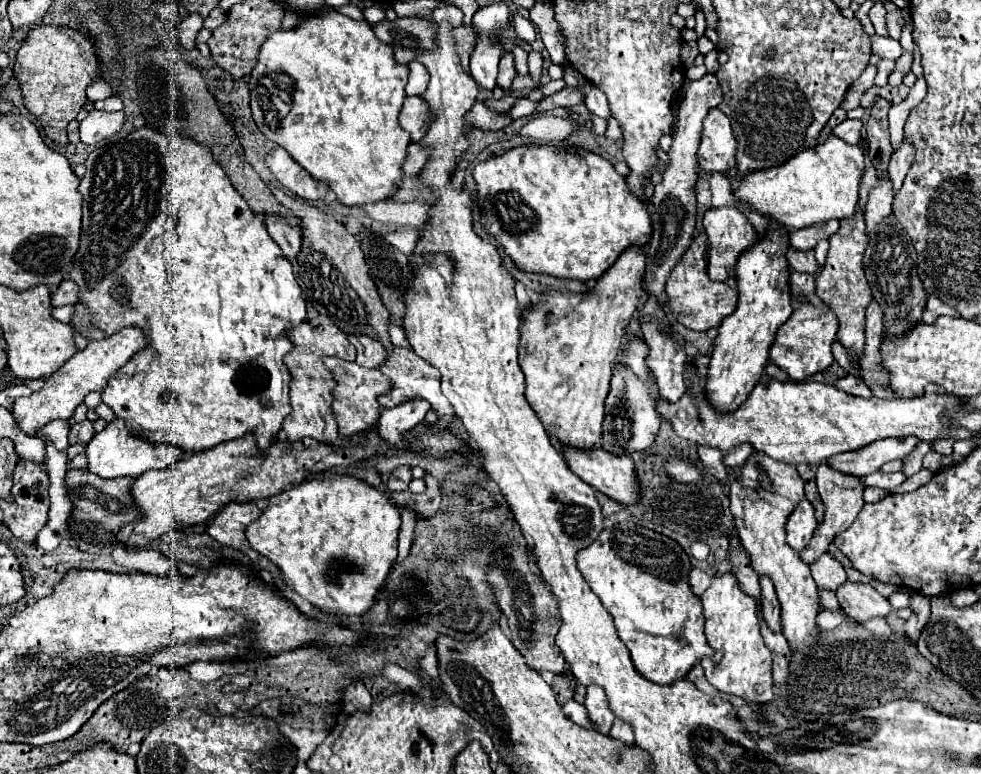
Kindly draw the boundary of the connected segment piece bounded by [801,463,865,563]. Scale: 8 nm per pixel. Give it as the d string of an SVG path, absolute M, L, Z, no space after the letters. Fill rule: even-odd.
M823 463L819 469L817 469L817 489L819 489L819 495L823 499L823 505L825 505L825 519L823 523L817 527L813 539L809 541L809 545L801 551L801 559L805 563L813 563L819 555L823 555L827 551L827 545L835 539L835 535L839 535L841 531L845 531L847 527L851 527L851 523L857 519L857 515L861 513L865 501L863 501L863 491L865 491L865 485L861 481L861 477L855 477L855 475L845 475L841 471L833 471L829 467L829 463Z

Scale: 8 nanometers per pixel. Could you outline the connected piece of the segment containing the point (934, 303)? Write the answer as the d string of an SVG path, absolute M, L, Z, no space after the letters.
M931 295L929 299L927 299L927 305L925 305L925 323L933 323L939 315L953 315L953 317L957 317L959 313L953 309L953 307L949 307L949 305L945 305L941 299L937 299L935 295Z

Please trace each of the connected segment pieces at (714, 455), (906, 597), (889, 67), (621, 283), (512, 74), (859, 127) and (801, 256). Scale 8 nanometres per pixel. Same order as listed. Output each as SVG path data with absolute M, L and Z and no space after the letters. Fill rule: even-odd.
M697 447L699 449L699 457L701 461L705 463L707 471L719 481L719 483L725 483L729 479L729 471L727 467L723 465L723 451L717 451L713 447Z
M903 591L893 593L893 595L889 597L889 601L891 601L893 609L903 609L903 607L909 607L909 605L911 605L911 593L903 593Z
M879 61L879 63L877 63L875 85L879 85L879 87L887 85L887 79L889 79L889 75L893 73L893 69L895 69L895 61Z
M633 245L629 249L625 249L619 259L615 261L613 267L609 267L609 271L605 271L595 287L587 293L557 293L557 291L547 291L545 293L545 299L539 301L539 305L533 305L527 313L523 313L523 319L521 319L521 343L519 343L519 365L525 373L525 379L527 379L527 391L525 391L525 397L527 397L527 403L533 405L533 411L535 415L539 417L539 421L543 423L545 431L549 435L555 435L563 445L569 445L569 447L575 447L575 449L595 449L597 447L597 441L601 439L601 427L603 427L603 419L605 419L605 397L609 393L609 379L611 379L611 371L613 371L613 361L619 353L619 347L621 347L621 335L625 333L625 325L629 323L629 319L633 317L633 313L637 311L637 305L639 305L639 299L643 295L643 289L641 289L641 275L645 275L645 251L639 247L639 245ZM547 311L553 315L551 321L545 319Z
M507 53L501 57L501 63L499 63L499 75L497 75L497 85L501 89L509 89L513 79L517 77L517 71L515 71L515 65L513 65L513 55Z
M845 119L843 123L839 123L833 133L837 137L841 137L847 143L857 143L861 141L861 131L863 131L863 121L861 119Z
M789 249L787 251L787 261L789 265L799 271L799 273L819 273L819 265L817 259L813 255L813 251L797 251L797 249Z

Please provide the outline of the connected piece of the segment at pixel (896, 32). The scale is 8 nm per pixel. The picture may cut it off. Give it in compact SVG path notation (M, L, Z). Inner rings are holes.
M901 11L887 13L887 33L889 33L889 37L899 39L903 25L905 25L905 21L903 21L903 17L901 17Z

